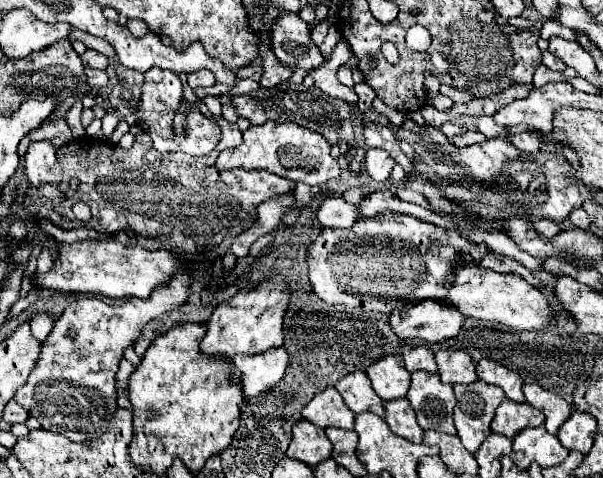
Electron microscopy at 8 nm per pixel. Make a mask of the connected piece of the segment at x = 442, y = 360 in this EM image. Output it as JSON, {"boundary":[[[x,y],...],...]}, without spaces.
{"boundary":[[[438,350],[436,364],[438,376],[446,384],[472,384],[476,380],[474,362],[462,350]]]}

